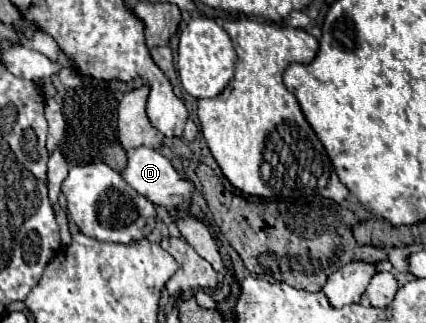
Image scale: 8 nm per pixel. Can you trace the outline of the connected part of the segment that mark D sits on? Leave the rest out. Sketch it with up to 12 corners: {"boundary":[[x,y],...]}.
{"boundary":[[139,146],[121,174],[153,204],[189,202],[195,184],[155,148]]}

